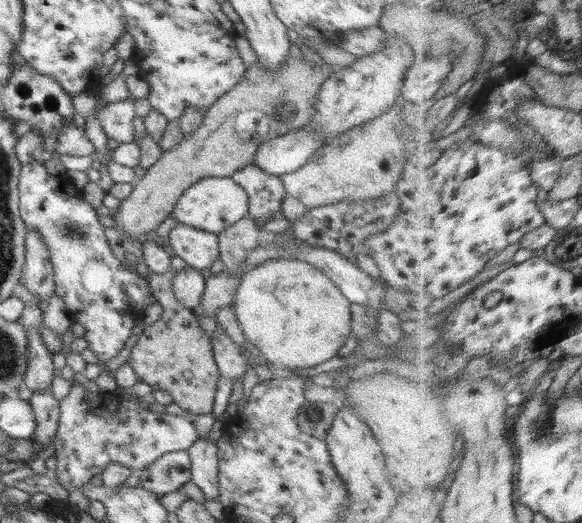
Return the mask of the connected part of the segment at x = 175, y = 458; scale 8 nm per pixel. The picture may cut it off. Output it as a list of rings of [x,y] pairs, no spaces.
[[[187,450],[167,452],[151,465],[137,472],[139,486],[156,494],[170,494],[192,480],[191,460]]]

